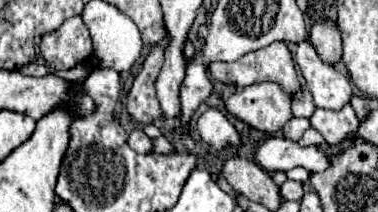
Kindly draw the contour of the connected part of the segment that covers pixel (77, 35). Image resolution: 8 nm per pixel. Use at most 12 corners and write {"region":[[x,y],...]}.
{"region":[[81,16],[41,38],[51,68],[69,70],[93,52]]}

